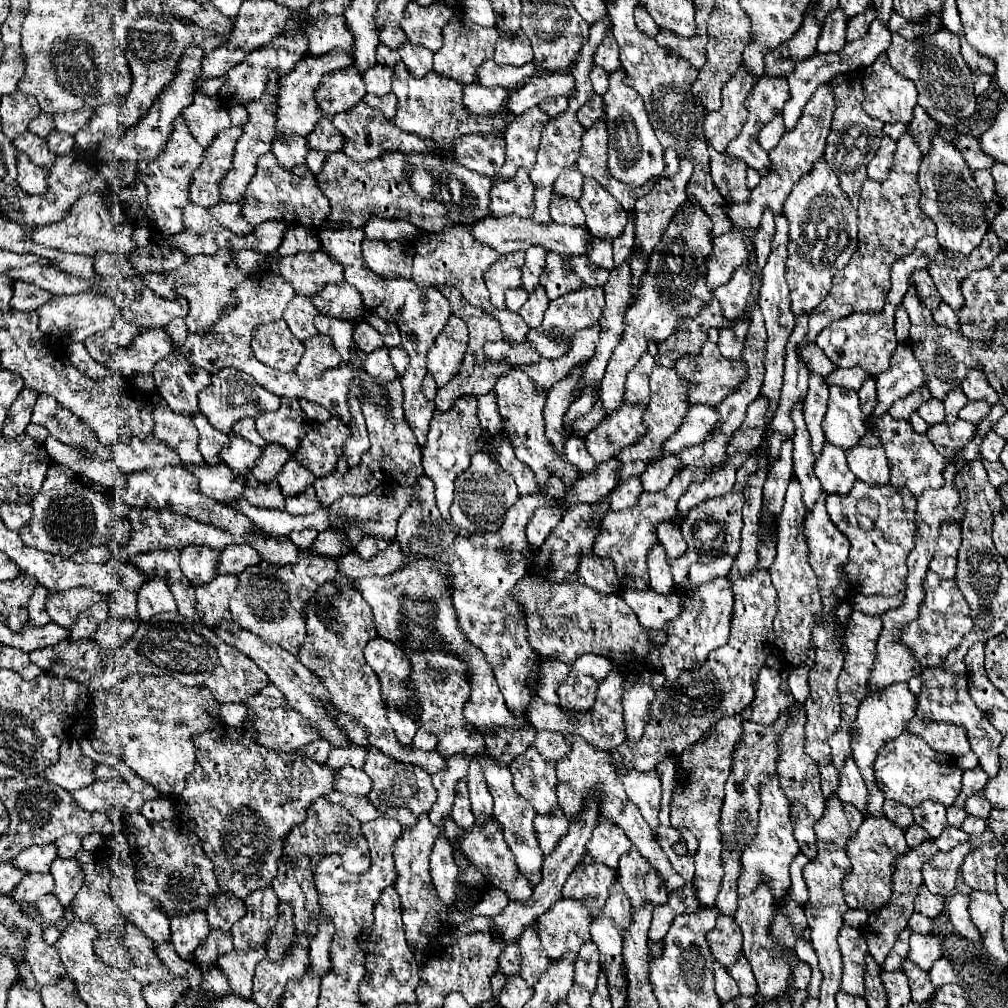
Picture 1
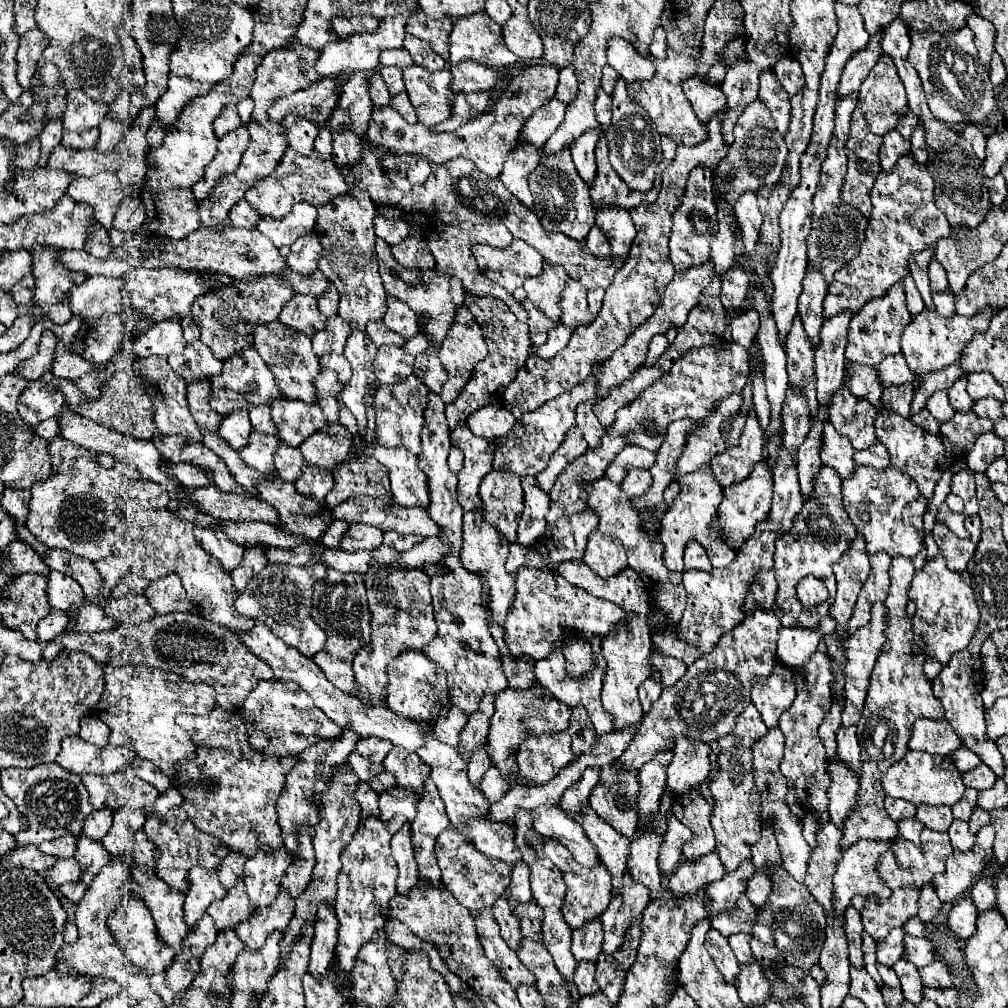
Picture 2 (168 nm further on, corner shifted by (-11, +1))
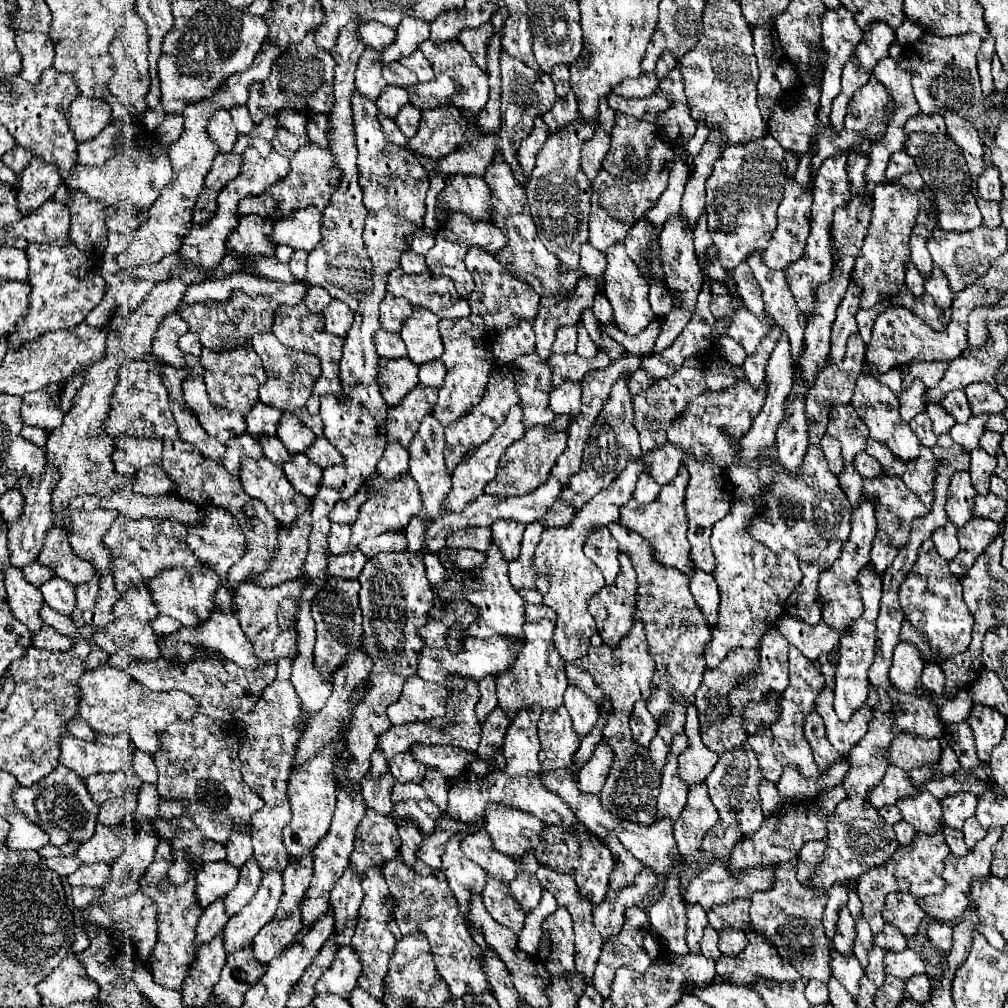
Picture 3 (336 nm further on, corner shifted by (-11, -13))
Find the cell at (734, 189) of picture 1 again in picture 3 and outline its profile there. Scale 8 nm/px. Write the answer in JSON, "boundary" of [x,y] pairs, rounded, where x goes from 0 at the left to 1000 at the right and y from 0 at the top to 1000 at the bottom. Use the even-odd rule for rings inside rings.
{"boundary":[[[745,251],[741,255],[741,261],[751,277],[751,281],[757,287],[757,299],[761,305],[761,311],[767,314],[767,318],[775,324],[779,324],[779,330],[785,338],[787,356],[791,358],[797,348],[797,330],[799,330],[799,313],[791,309],[791,301],[787,297],[787,291],[781,283],[779,271],[775,267],[763,267],[755,255],[755,251]]]}

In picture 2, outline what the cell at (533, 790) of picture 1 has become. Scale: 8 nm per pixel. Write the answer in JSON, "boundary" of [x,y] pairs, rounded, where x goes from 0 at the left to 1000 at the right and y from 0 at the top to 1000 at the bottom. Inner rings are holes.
{"boundary":[[[563,725],[547,731],[525,731],[515,739],[513,747],[517,769],[523,771],[529,779],[547,775],[568,753],[566,731]]]}

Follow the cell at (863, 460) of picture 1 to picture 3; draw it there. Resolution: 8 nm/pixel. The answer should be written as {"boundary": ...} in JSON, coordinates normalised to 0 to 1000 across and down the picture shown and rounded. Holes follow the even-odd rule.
{"boundary":[[[858,447],[856,449],[850,449],[846,461],[852,467],[852,471],[858,473],[858,475],[868,475],[868,473],[874,471],[874,461],[870,459],[870,455],[862,453]]]}

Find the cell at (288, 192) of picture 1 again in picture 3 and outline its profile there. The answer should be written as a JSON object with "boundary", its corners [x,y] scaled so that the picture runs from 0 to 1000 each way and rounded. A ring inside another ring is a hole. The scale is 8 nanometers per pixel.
{"boundary":[[[308,142],[308,144],[299,147],[288,159],[287,172],[279,182],[273,182],[261,193],[243,195],[237,201],[237,213],[255,211],[255,213],[259,213],[263,217],[275,219],[275,217],[291,213],[293,209],[309,205],[309,203],[314,205],[316,209],[320,209],[320,205],[326,203],[326,197],[328,197],[330,189],[335,186],[338,174],[340,174],[340,170],[330,160],[326,148],[316,148],[314,144]]]}

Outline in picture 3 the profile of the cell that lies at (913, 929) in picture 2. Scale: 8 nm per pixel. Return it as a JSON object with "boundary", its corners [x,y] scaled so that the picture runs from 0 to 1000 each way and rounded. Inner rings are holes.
{"boundary":[[[878,920],[878,924],[874,924],[868,930],[868,938],[872,939],[880,939],[884,943],[896,943],[900,941],[900,930],[894,928],[894,924],[890,924],[890,920]]]}

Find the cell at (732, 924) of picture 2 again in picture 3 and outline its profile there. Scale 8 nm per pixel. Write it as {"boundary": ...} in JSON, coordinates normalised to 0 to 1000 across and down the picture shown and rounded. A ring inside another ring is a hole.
{"boundary":[[[733,892],[731,896],[723,896],[719,900],[707,900],[707,904],[703,904],[703,918],[709,924],[717,924],[717,922],[731,922],[731,924],[739,924],[743,920],[743,900],[745,900],[745,892]]]}

